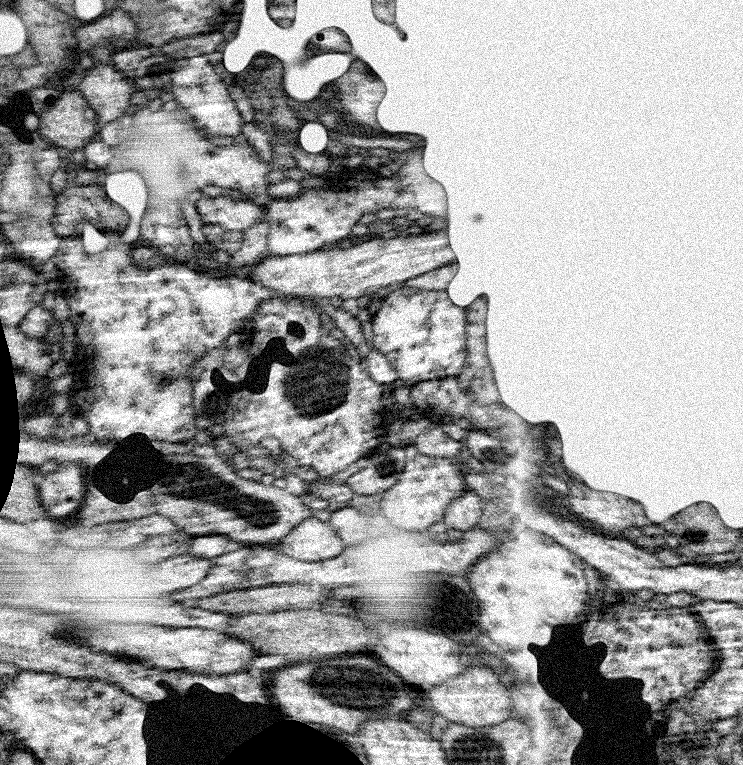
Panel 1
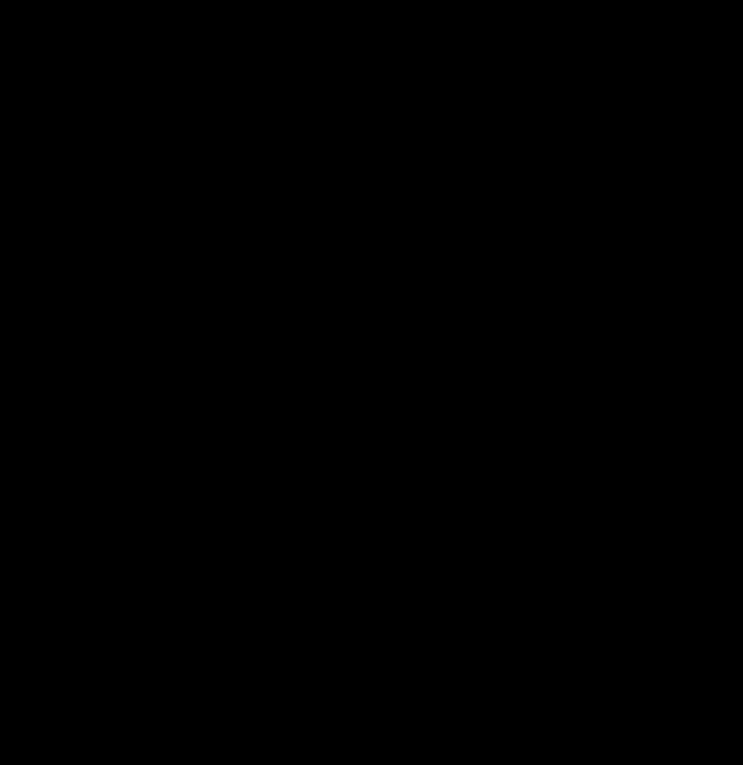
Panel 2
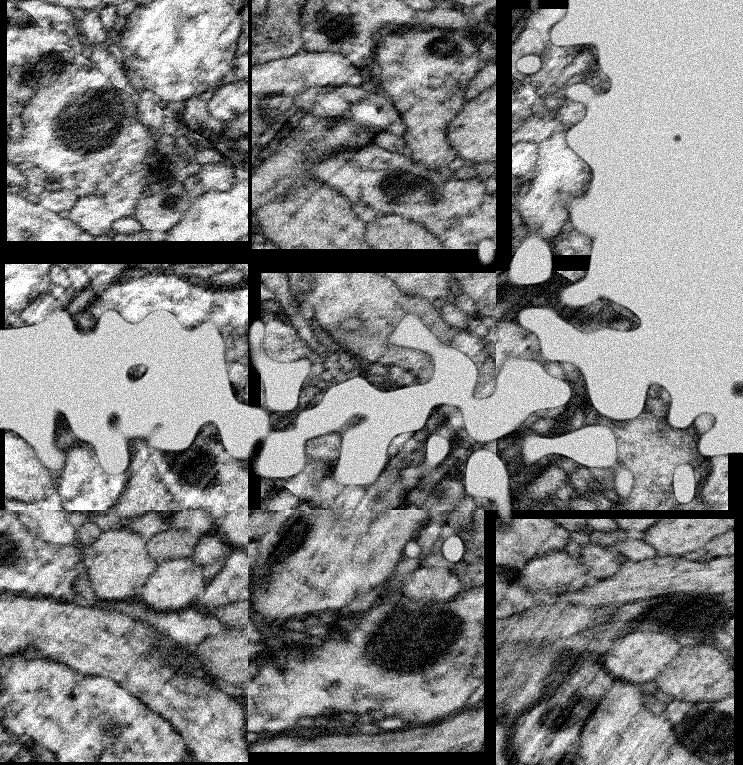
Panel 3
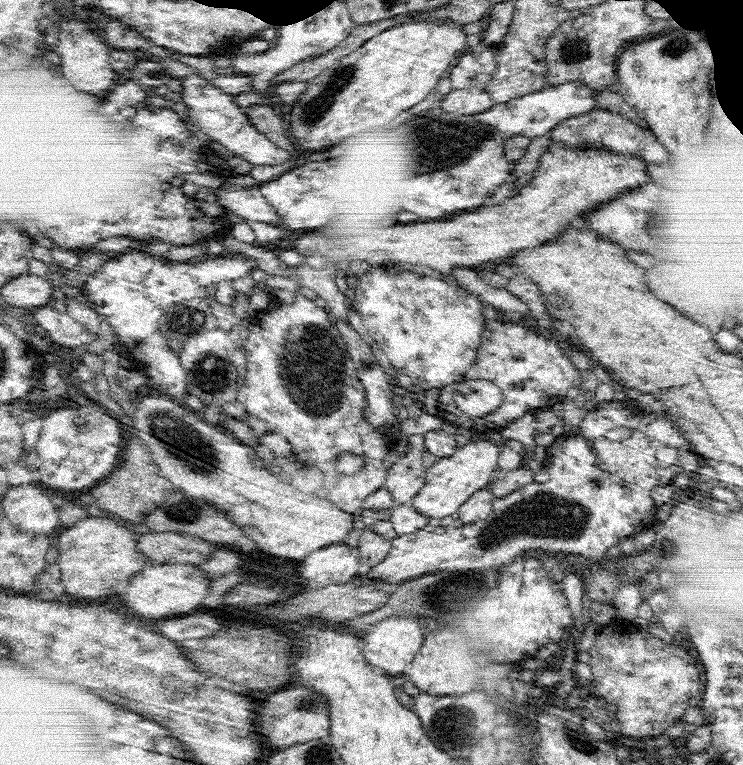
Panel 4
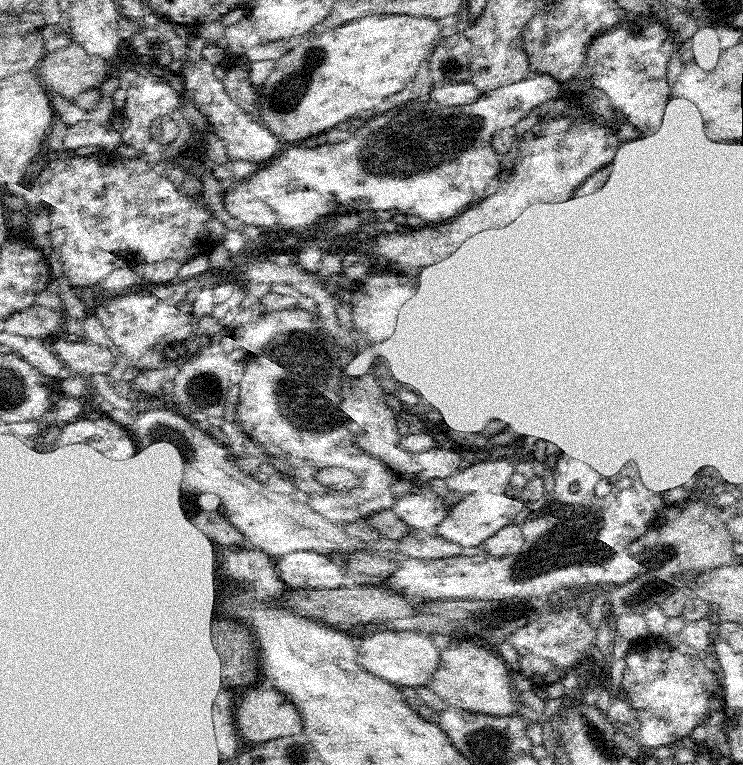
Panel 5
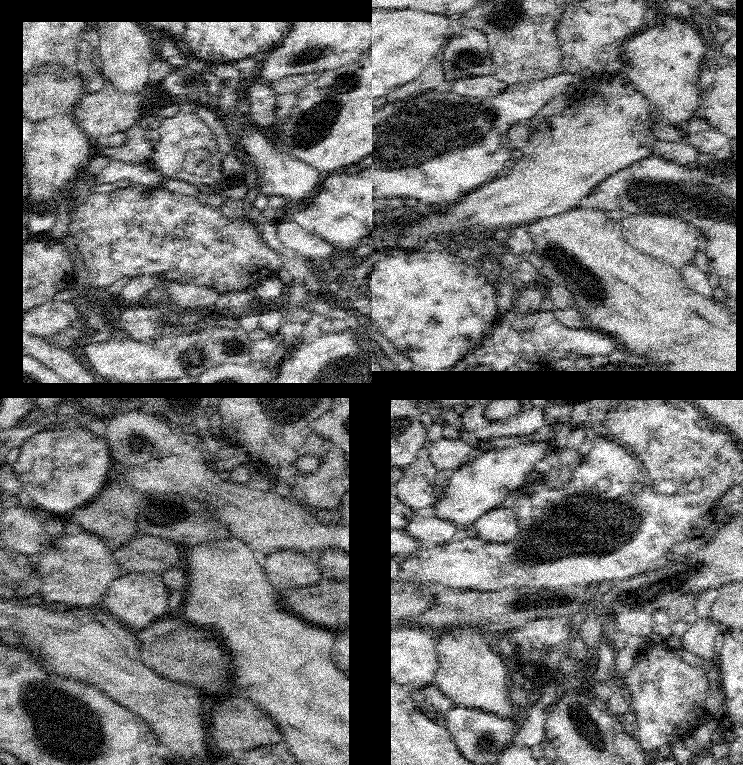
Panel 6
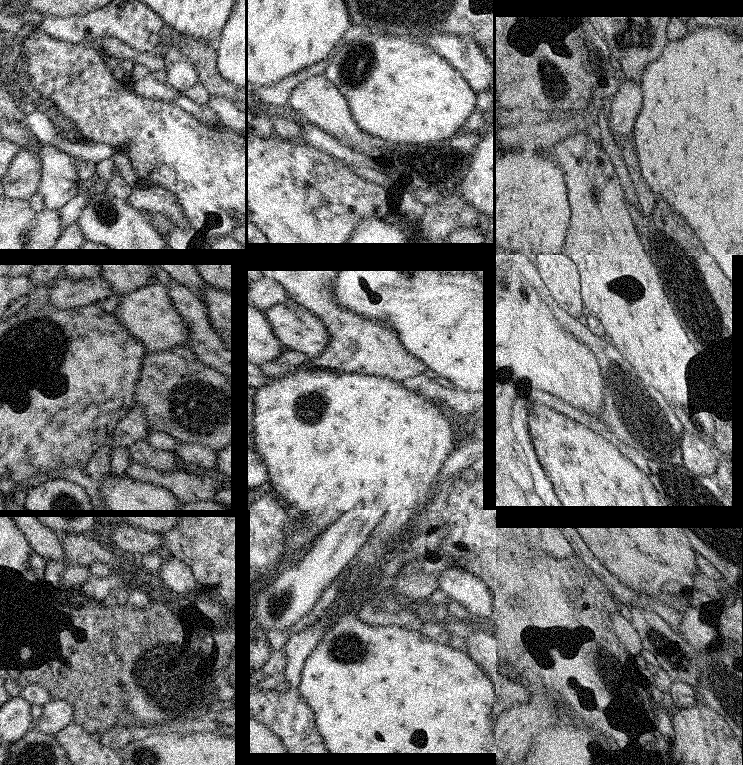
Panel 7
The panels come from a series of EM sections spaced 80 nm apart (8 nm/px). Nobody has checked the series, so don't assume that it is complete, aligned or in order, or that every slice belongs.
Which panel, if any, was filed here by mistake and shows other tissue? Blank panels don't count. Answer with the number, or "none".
7

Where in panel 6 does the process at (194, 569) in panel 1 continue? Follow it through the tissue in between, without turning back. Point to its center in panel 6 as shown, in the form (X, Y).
(136, 600)

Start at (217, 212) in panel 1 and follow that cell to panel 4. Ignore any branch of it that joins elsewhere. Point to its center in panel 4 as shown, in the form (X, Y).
(248, 203)

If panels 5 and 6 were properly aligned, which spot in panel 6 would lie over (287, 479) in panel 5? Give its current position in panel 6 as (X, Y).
(267, 474)

